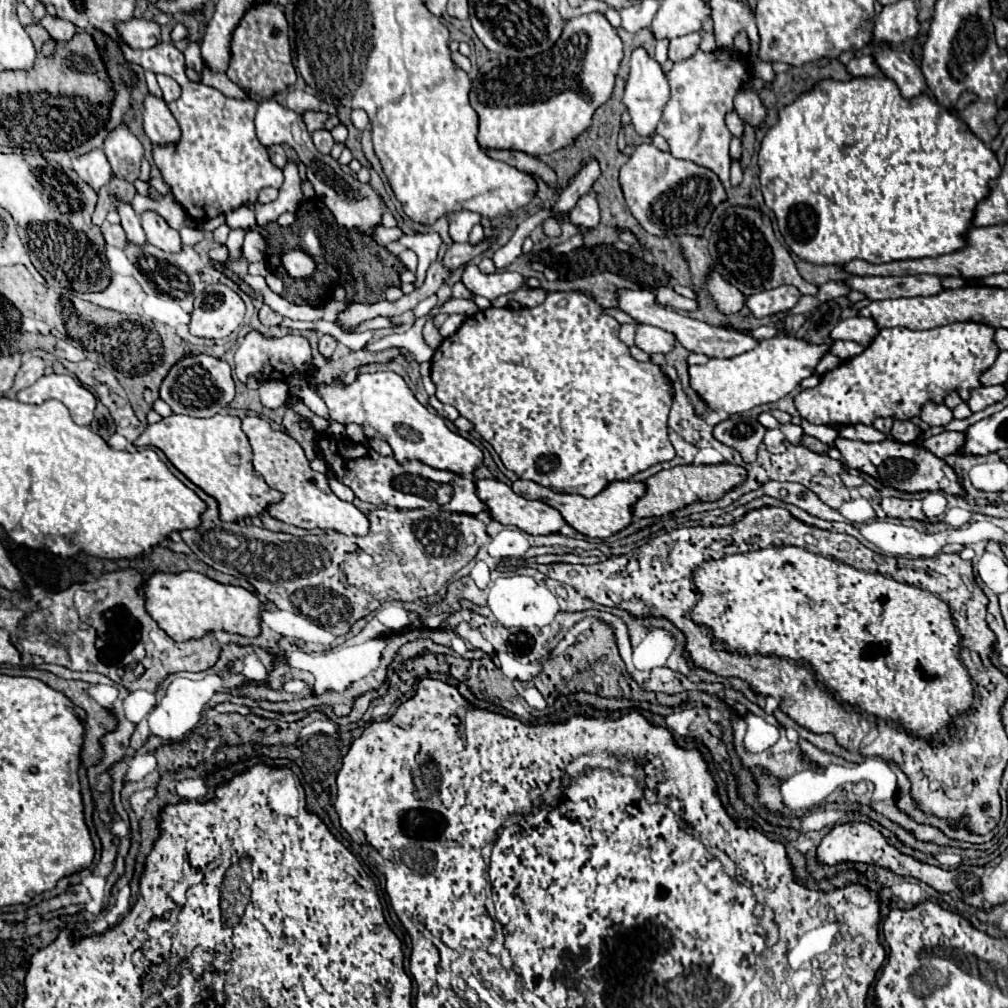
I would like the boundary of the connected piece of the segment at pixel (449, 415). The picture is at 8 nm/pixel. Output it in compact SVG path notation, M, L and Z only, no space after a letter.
M435 395L429 397L429 403L444 419L455 421L455 419L460 416L459 412L453 406L444 405L437 401L437 397Z

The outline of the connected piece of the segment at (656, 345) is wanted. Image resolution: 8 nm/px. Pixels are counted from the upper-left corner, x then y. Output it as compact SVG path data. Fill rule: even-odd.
M637 325L637 337L635 337L635 345L639 349L643 349L645 353L653 355L653 353L669 353L675 345L675 337L659 327L651 327L651 325Z

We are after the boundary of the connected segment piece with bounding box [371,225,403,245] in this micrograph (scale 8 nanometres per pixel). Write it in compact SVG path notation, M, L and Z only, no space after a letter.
M375 225L375 227L371 229L371 235L375 237L377 243L385 245L385 237L401 237L403 233L401 233L401 229L397 229L397 227L387 229L387 227L383 227L383 225Z

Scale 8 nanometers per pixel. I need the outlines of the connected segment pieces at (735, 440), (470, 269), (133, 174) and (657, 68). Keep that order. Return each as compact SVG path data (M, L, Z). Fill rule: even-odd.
M733 415L713 429L713 437L727 447L733 447L741 453L745 463L753 463L757 459L757 449L763 441L765 427L753 419L743 415Z
M467 265L463 271L463 283L475 295L483 295L489 301L495 301L501 295L515 293L519 289L529 289L525 277L511 271L499 271L493 275L483 275L475 265Z
M119 127L107 135L105 155L111 163L115 177L125 179L129 183L133 183L139 177L143 145L137 141L137 137L129 129Z
M639 49L635 55L631 55L631 71L629 71L629 79L623 95L623 105L629 111L631 123L641 137L655 135L655 127L661 119L663 107L667 101L669 101L669 83L661 71L661 65L655 59L651 59L647 53L643 53L643 49Z

